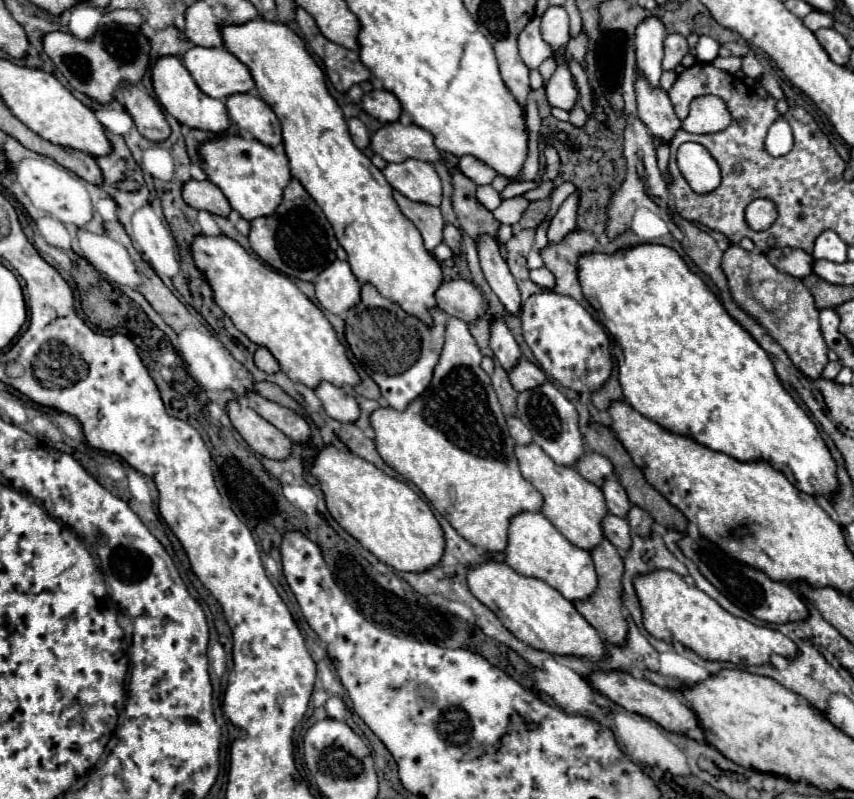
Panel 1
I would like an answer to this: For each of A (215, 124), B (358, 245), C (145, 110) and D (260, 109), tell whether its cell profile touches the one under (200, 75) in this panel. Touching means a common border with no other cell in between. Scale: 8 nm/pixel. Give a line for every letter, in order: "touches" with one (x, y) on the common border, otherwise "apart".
A: touches (196, 82)
B: touches (242, 64)
C: apart
D: touches (237, 92)

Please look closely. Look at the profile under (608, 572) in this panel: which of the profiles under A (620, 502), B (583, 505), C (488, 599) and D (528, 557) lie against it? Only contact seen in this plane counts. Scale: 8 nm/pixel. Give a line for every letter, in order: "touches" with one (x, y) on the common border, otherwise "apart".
A: apart
B: touches (597, 544)
C: touches (588, 621)
D: touches (596, 578)

